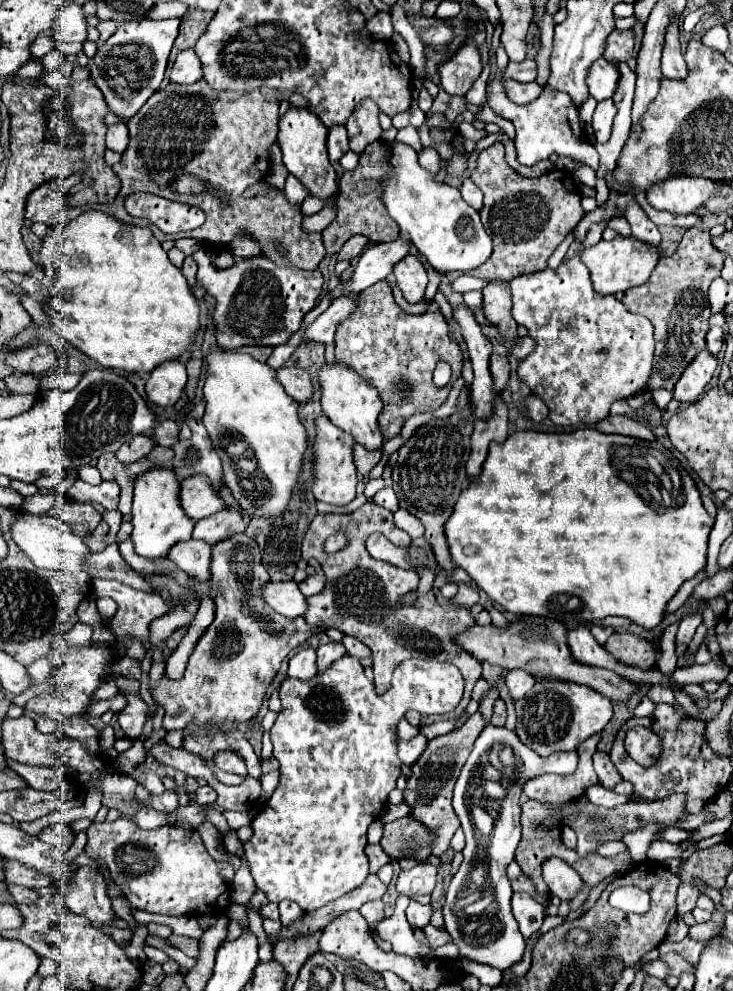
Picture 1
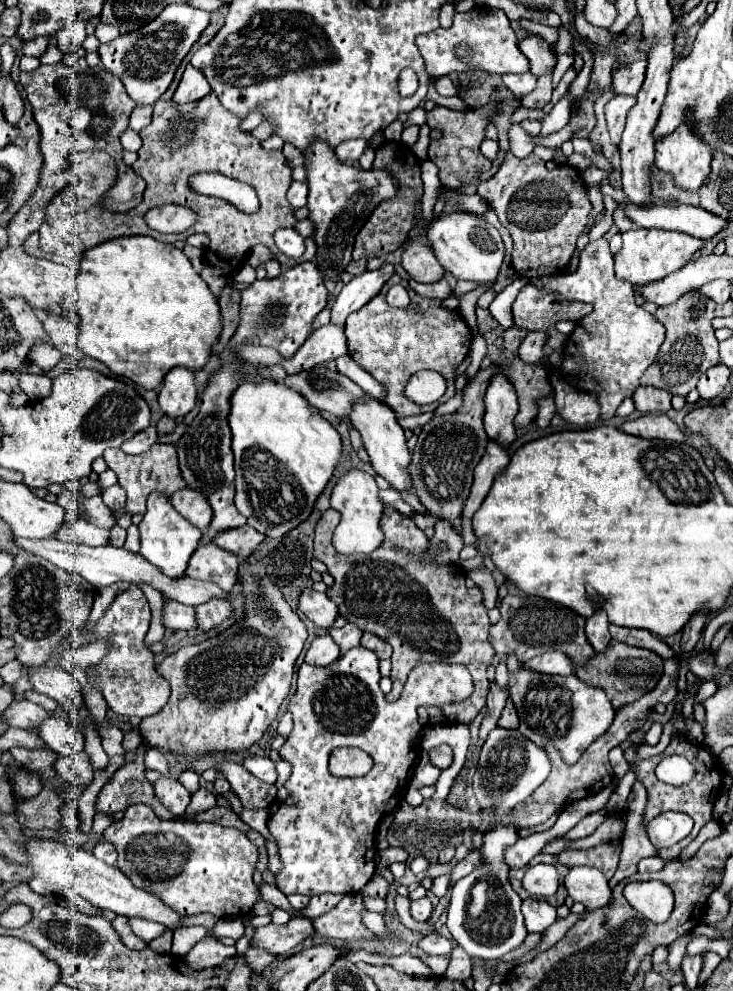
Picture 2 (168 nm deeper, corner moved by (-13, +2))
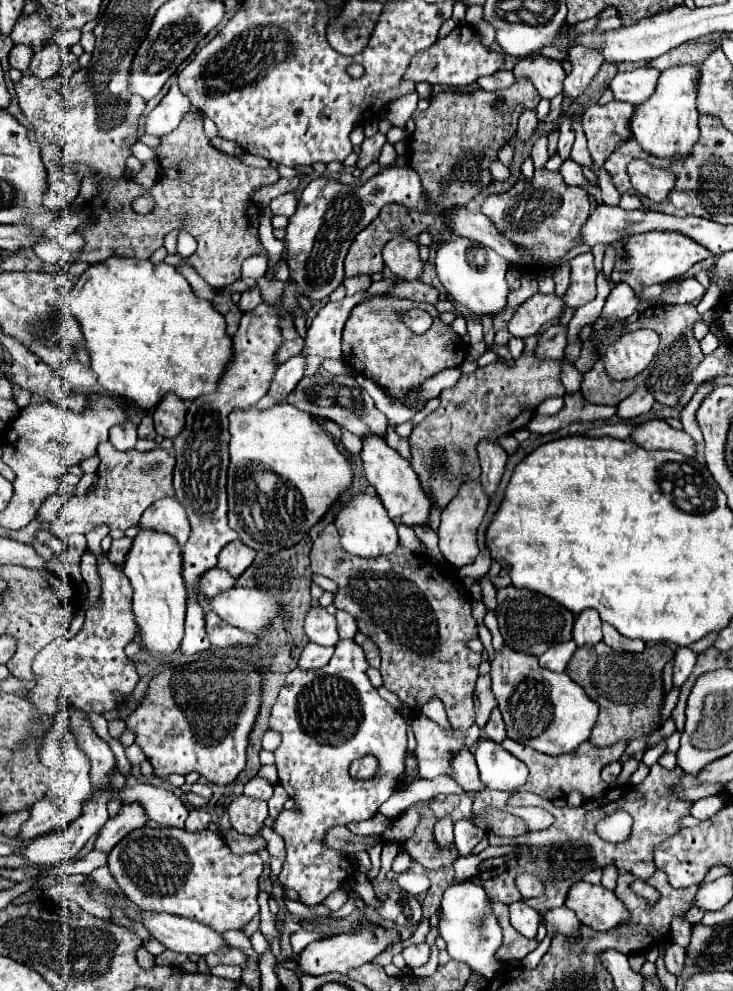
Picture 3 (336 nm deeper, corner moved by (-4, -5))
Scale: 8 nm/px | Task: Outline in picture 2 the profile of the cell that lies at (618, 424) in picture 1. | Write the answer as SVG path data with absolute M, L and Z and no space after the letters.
M665 413L663 415L643 415L639 419L625 421L621 425L621 431L627 431L629 435L643 437L643 439L663 439L663 441L677 441L677 443L687 441L687 435Z

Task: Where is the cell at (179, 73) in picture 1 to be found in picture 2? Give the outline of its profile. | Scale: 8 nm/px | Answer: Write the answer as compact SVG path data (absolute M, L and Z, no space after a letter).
M187 67L183 73L183 79L173 95L173 101L185 105L185 103L193 103L209 93L211 93L211 89L209 89L205 75L201 75L201 71L197 71L193 67Z

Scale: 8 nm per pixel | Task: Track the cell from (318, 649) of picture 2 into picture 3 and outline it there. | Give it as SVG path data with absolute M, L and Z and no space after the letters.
M308 642L302 650L302 656L300 656L300 662L298 666L304 668L304 670L310 670L310 668L324 668L330 658L334 654L334 648L326 648L326 646L320 646L320 644L314 644L314 642Z

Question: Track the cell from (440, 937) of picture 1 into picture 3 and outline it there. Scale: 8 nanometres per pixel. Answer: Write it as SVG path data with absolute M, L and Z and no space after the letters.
M424 942L424 944L418 944L418 946L406 946L404 952L402 952L408 968L416 968L416 966L422 966L428 962L430 958L430 946Z

